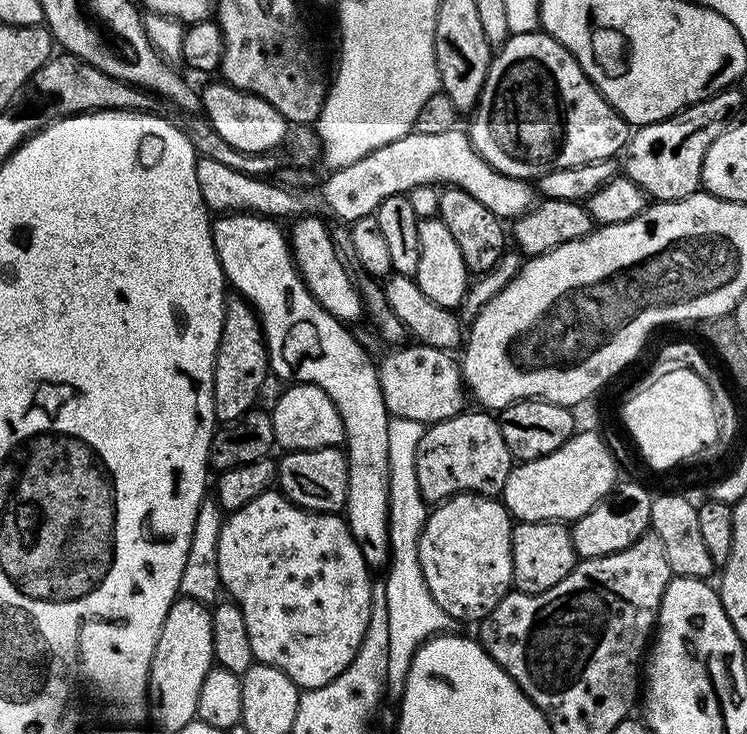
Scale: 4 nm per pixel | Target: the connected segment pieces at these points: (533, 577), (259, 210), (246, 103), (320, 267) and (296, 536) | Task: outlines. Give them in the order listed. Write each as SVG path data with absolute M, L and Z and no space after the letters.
M522 520L512 525L512 588L526 594L542 594L550 586L558 586L566 574L575 570L578 557L567 523L559 520Z
M200 156L196 161L198 190L202 190L204 204L212 214L259 214L269 218L281 218L291 212L300 214L305 211L303 195L289 190L271 179L258 176L247 176L244 172L231 169L225 163L216 162L213 158Z
M217 82L202 92L202 112L212 128L238 151L249 153L275 153L276 147L283 145L290 135L290 125L274 106L270 106L262 98L252 95L250 92L240 92L231 84Z
M304 214L300 220L290 228L290 247L292 260L296 264L296 271L299 272L304 284L310 290L310 294L322 305L335 320L349 322L356 320L359 316L365 315L364 300L360 296L357 281L352 280L340 252L336 249L336 240L332 232L316 216Z
M279 490L258 494L254 502L246 502L246 506L242 506L238 511L227 513L218 534L218 574L223 591L232 595L229 596L231 603L238 605L242 610L242 618L246 618L246 634L250 634L250 650L254 650L256 660L282 670L295 682L297 688L321 688L334 682L334 678L338 678L338 674L342 674L342 670L350 666L354 654L358 654L358 646L362 646L362 638L366 638L366 626L370 626L374 577L371 576L373 573L370 571L370 565L362 558L362 550L358 550L358 542L354 542L348 529L348 521L343 515L312 512L309 508L301 508L300 505L287 500Z

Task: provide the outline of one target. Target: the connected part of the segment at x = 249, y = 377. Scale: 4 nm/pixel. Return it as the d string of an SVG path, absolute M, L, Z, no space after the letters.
M243 298L229 299L224 306L224 325L214 362L214 410L220 422L237 420L257 407L258 388L270 373L264 329L255 308Z

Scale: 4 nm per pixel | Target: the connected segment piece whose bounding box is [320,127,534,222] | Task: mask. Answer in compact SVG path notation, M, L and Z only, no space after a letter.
M459 127L442 134L418 134L413 130L394 142L386 142L386 146L378 146L378 150L358 158L358 162L335 169L320 192L329 214L351 222L373 215L386 198L403 196L414 190L414 186L427 184L466 190L470 198L478 198L486 210L501 218L515 218L533 207L533 185L494 170L494 166L490 166L490 162L486 162L472 145L471 135L460 131Z

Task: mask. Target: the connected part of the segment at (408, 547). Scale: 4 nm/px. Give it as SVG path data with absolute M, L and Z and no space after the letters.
M389 419L390 426L390 506L388 507L388 529L390 530L390 559L386 565L386 611L390 619L390 658L386 661L386 692L389 697L404 695L404 683L412 665L414 654L426 641L449 631L453 627L452 617L434 602L426 578L422 578L422 566L418 562L418 542L428 521L429 505L418 490L416 455L418 442L422 442L425 425L413 420Z

